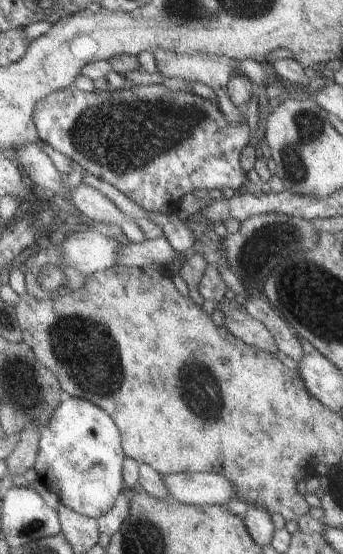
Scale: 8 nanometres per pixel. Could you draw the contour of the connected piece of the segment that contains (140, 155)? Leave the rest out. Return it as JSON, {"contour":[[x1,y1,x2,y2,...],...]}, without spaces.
{"contour":[[70,84,48,93,35,104,32,111,31,121,36,138,52,150,69,157,84,172,116,188,148,213,175,213,181,197,193,194,198,189,242,190,245,174,239,159,249,141,249,129,245,122,229,125,217,105,192,92,170,91,162,84,131,84,129,89,94,89,90,93]]}

